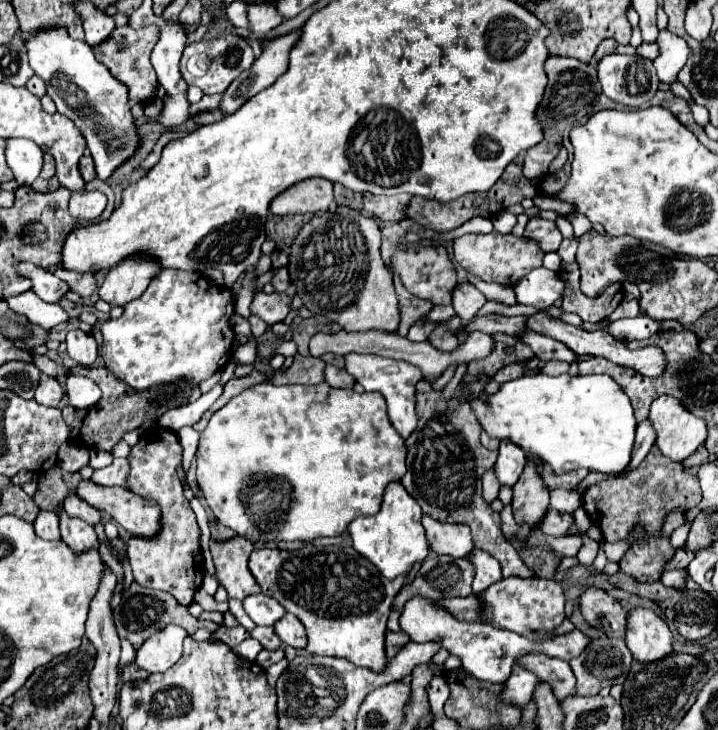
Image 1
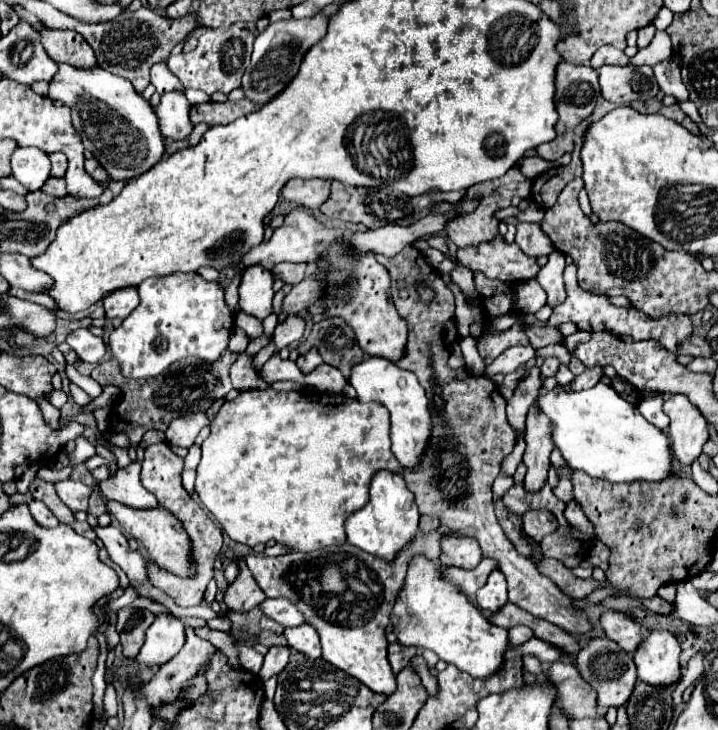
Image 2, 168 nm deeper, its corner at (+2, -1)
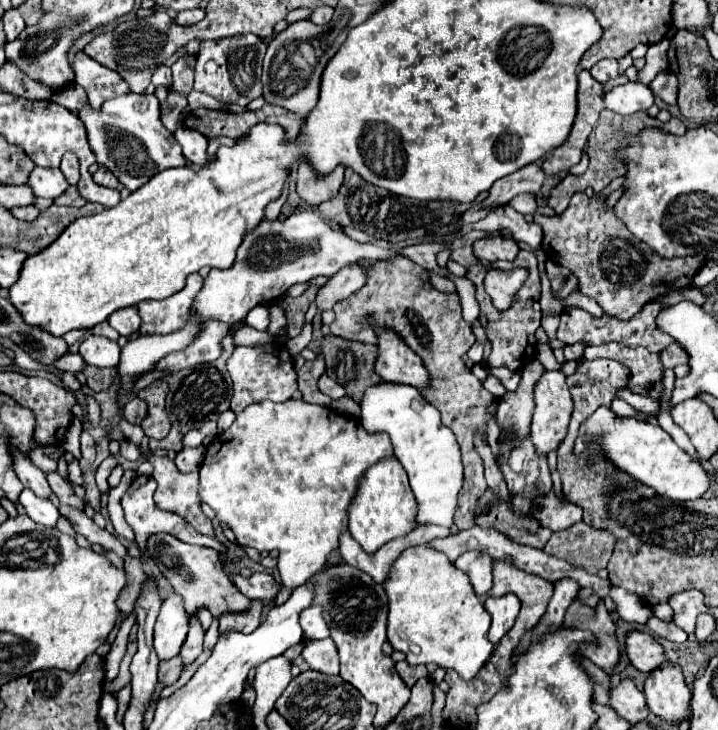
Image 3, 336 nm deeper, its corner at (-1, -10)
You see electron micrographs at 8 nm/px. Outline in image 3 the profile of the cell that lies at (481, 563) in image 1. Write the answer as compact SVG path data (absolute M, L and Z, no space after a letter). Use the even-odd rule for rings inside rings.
M503 595L503 597L489 597L485 599L485 609L491 613L493 623L489 629L489 641L491 643L499 643L501 637L513 627L519 609L521 609L521 601L515 595Z

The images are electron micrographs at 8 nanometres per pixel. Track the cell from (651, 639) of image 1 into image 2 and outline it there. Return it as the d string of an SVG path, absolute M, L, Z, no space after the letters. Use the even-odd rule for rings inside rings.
M650 630L634 652L638 678L652 686L668 686L680 678L680 644L668 630Z

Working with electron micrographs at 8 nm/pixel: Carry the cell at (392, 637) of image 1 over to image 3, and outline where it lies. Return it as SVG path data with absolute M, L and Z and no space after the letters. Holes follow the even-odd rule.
M407 661L397 663L397 673L399 673L399 677L405 681L405 685L407 685L407 687L413 687L421 677L429 677L429 673L427 673L427 667L425 667L425 665L411 667Z

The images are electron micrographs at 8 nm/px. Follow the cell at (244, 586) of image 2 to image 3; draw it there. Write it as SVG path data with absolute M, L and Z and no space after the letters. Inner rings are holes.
M251 601L249 611L245 611L245 615L221 615L219 633L229 633L229 631L251 633L257 629L257 623L261 623L261 603Z

